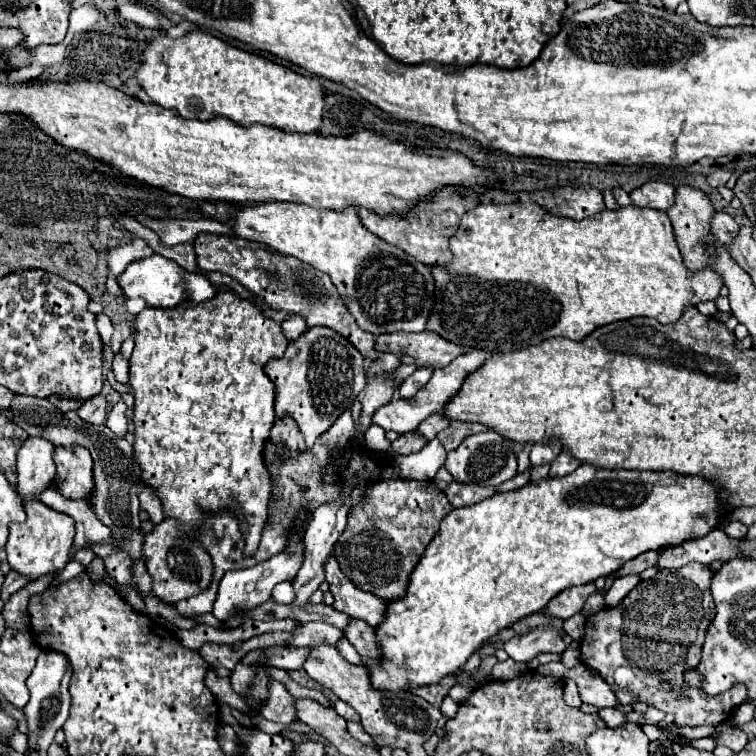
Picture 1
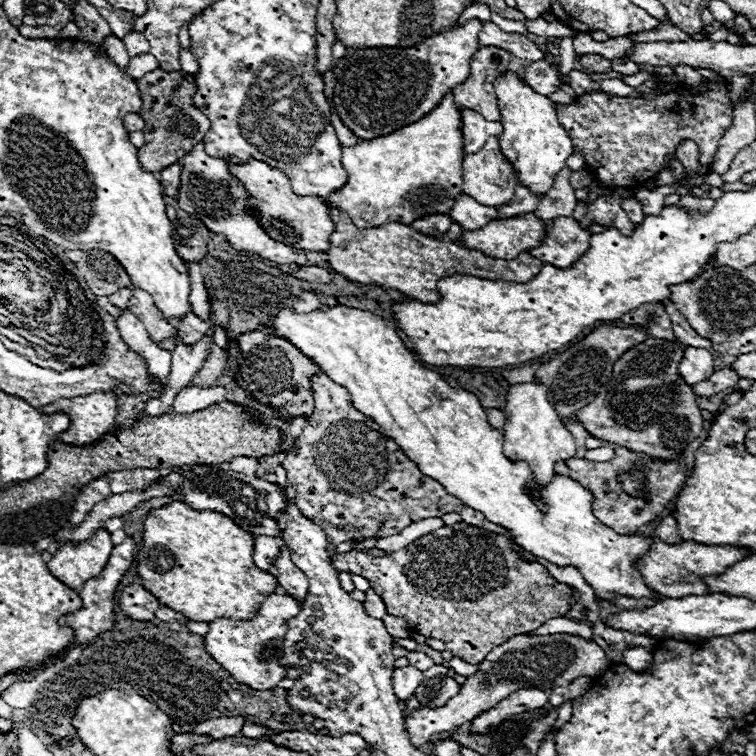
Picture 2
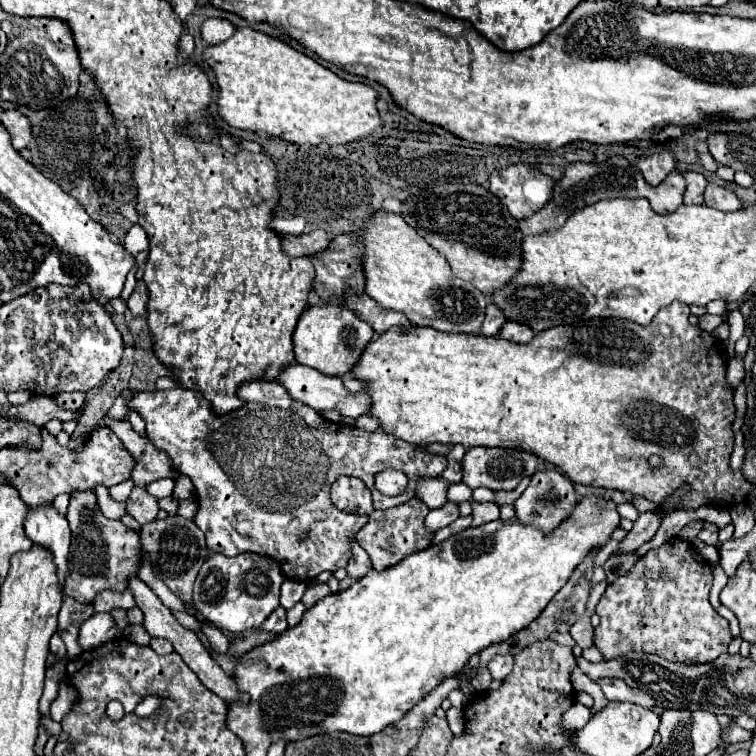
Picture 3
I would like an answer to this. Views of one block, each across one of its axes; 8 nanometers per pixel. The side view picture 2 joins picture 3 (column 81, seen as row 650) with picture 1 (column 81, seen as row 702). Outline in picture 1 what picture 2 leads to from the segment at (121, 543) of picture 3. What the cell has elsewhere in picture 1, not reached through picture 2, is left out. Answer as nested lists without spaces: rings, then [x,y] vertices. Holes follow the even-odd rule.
[[[54,448],[54,464],[60,480],[60,494],[66,498],[90,498],[92,458],[86,448]]]

